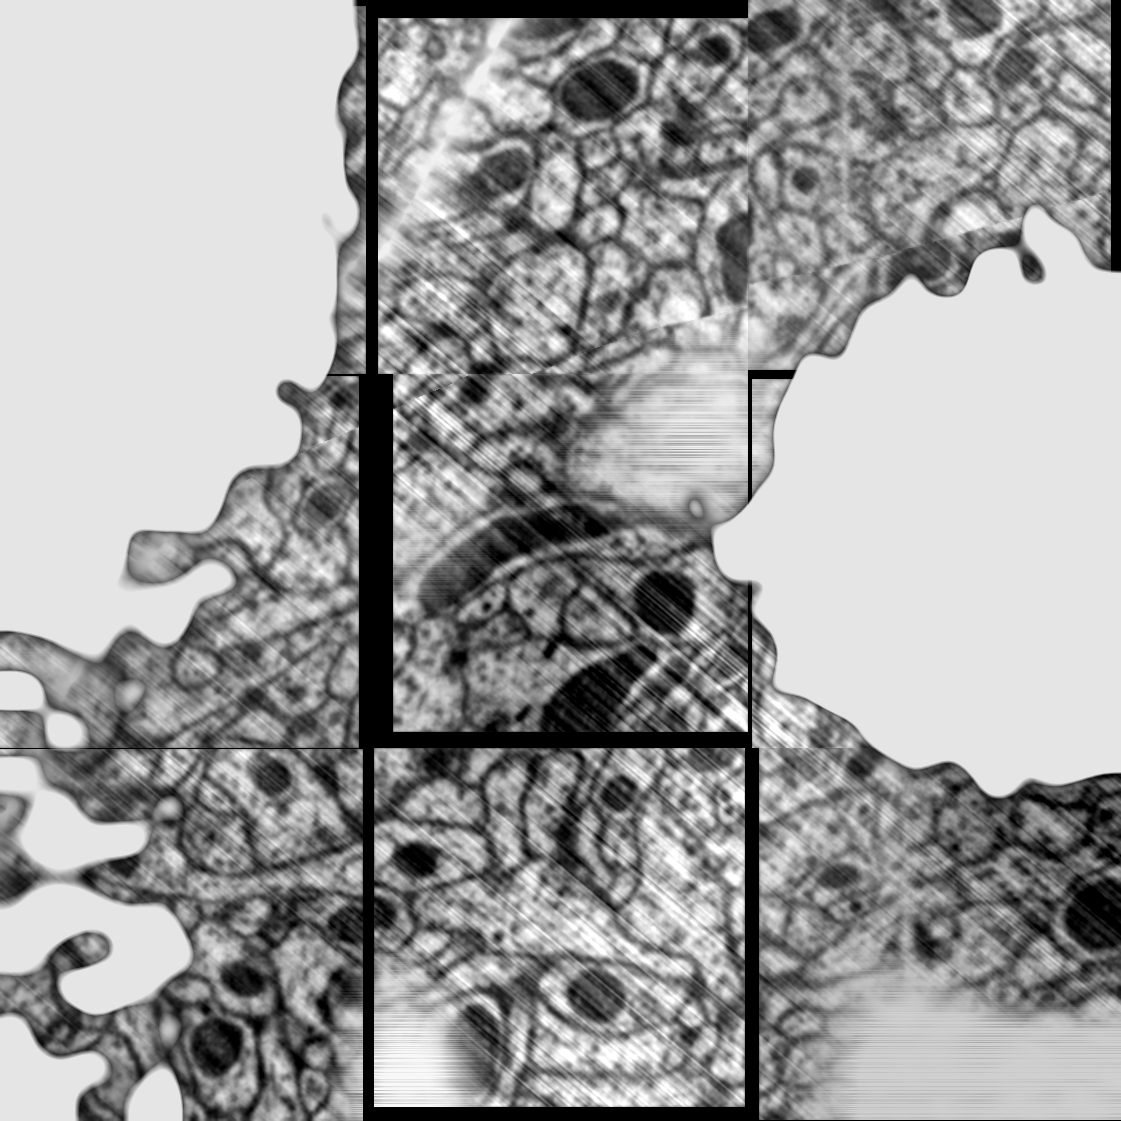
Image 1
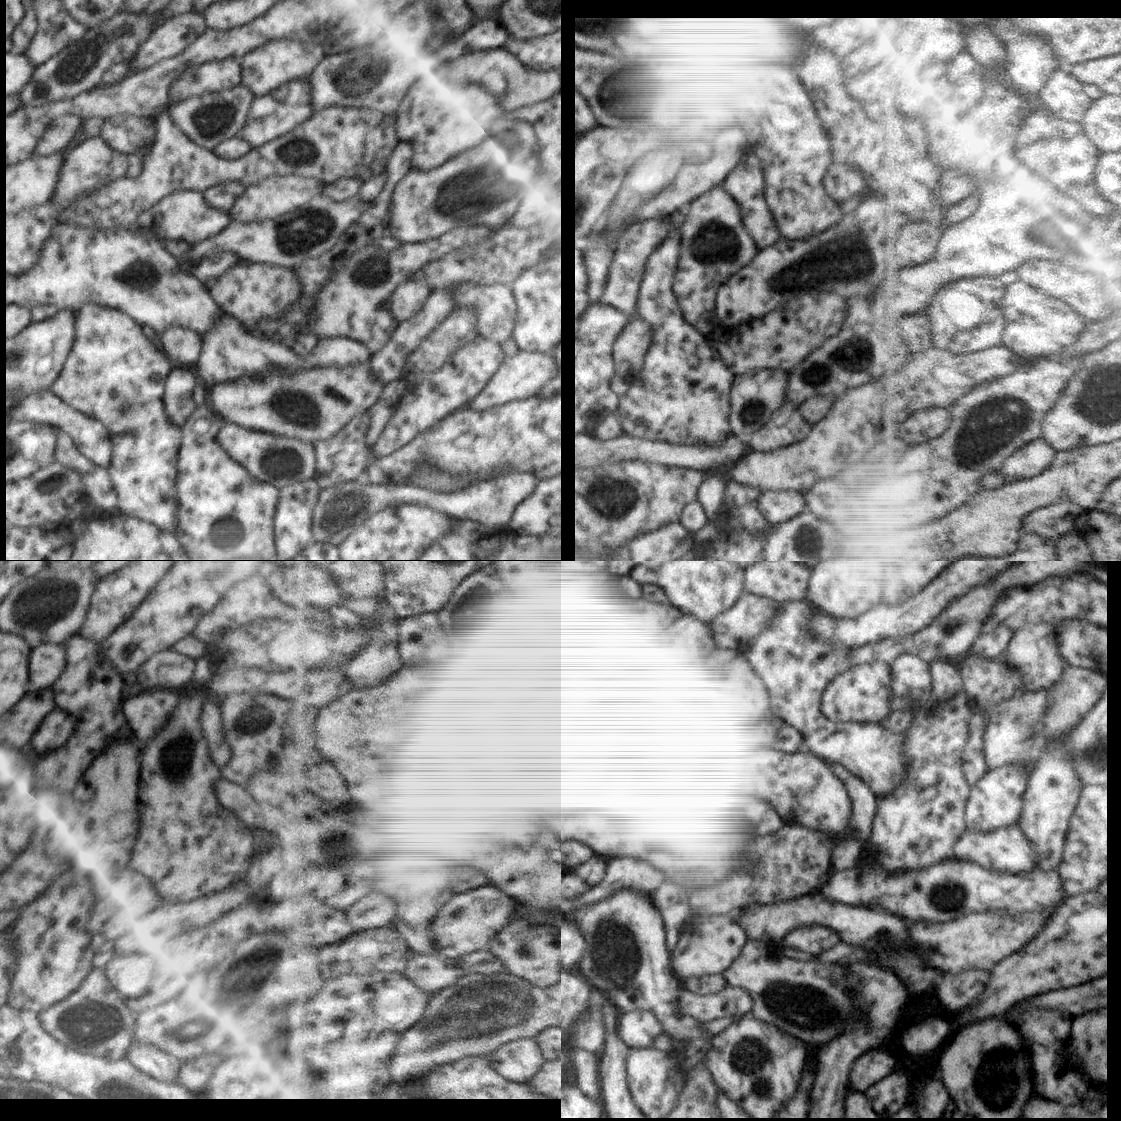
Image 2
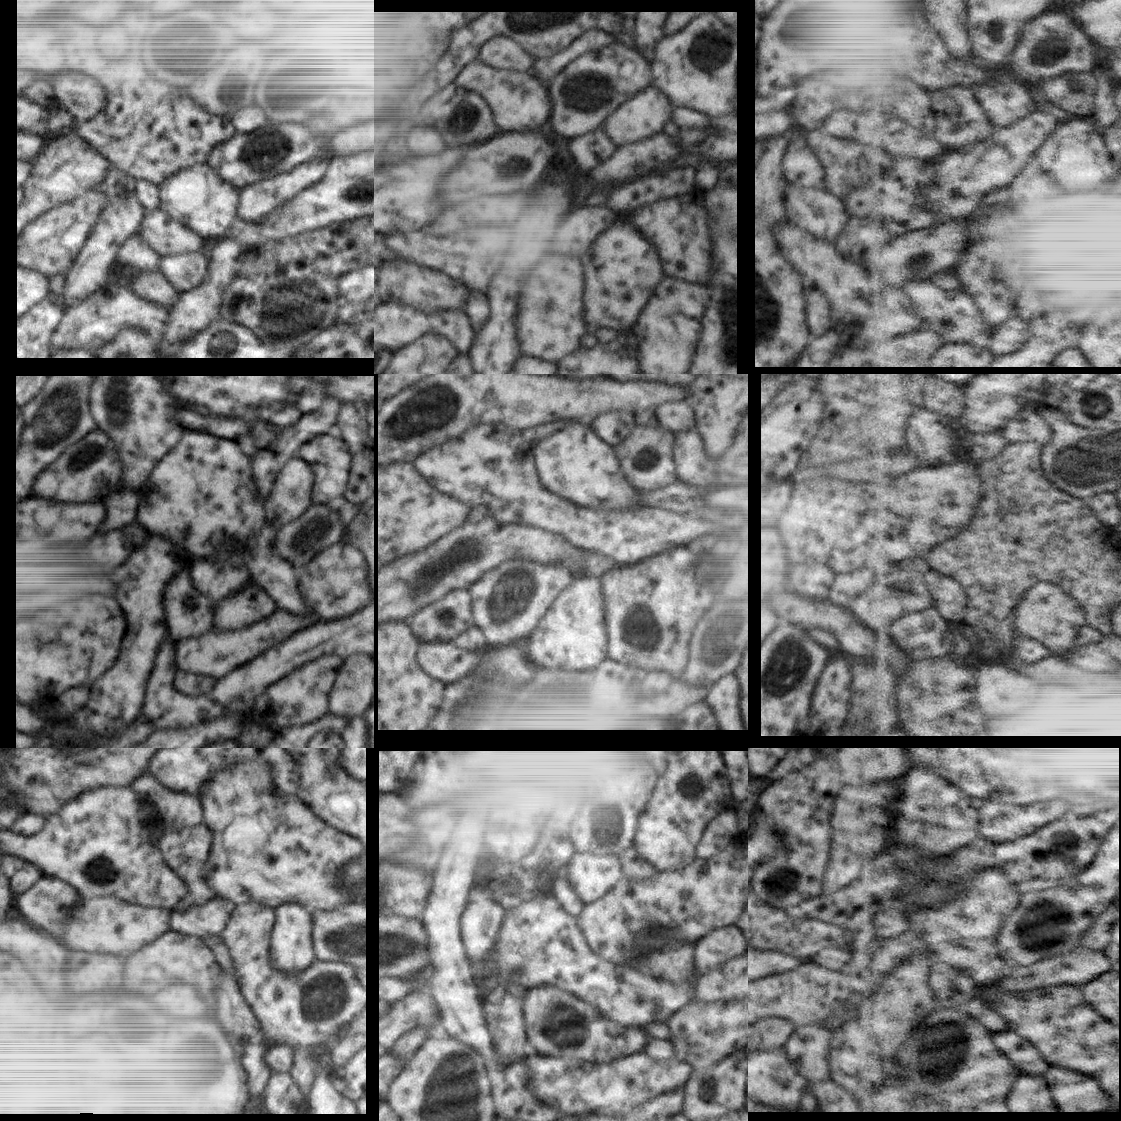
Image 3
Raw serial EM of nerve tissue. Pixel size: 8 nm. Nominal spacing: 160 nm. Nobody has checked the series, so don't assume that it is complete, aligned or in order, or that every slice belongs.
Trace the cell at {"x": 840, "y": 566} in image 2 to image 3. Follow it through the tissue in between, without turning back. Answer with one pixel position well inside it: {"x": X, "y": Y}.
{"x": 334, "y": 585}

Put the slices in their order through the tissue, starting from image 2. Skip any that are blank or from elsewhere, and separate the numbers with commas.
2, 1, 3

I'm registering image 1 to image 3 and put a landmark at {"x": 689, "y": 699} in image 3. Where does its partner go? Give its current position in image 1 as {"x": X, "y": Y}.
{"x": 729, "y": 685}

